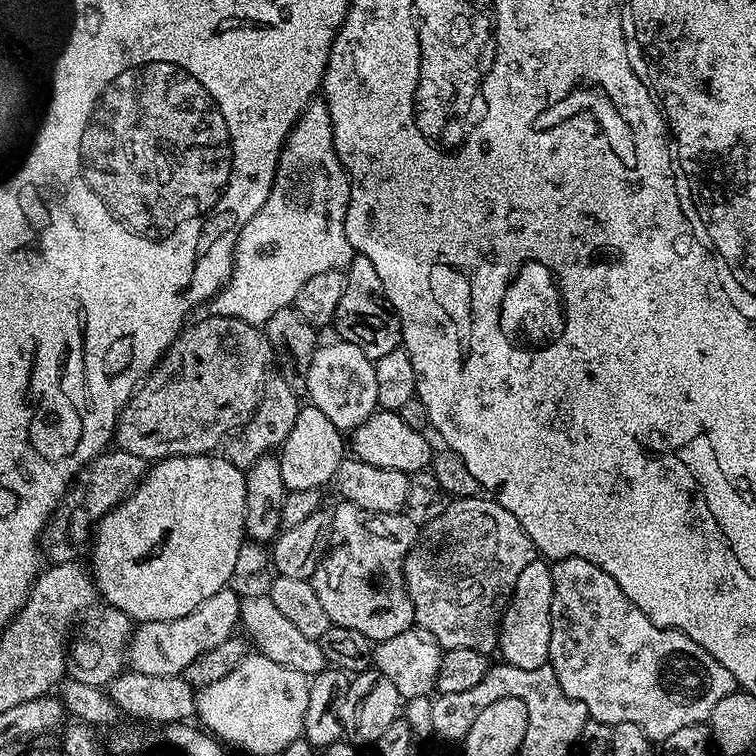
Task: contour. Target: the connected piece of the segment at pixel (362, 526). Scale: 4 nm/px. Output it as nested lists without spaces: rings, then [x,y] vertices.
[[[347,502],[337,503],[332,513],[331,547],[320,560],[318,570],[314,570],[311,584],[318,600],[329,615],[332,624],[346,626],[346,630],[358,630],[358,634],[366,634],[373,642],[386,638],[394,638],[394,634],[402,634],[402,630],[416,624],[414,606],[410,602],[410,594],[404,581],[404,560],[408,552],[416,545],[418,524],[404,512],[371,512],[362,510],[362,506],[354,506]]]

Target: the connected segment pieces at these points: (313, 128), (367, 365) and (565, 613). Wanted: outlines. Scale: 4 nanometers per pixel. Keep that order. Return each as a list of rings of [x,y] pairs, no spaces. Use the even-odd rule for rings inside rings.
[[[313,98],[310,103],[302,110],[302,114],[296,119],[295,126],[290,130],[290,134],[284,143],[284,149],[280,151],[278,158],[278,166],[276,167],[276,177],[272,183],[270,194],[266,198],[266,202],[258,214],[254,214],[254,218],[250,218],[250,222],[246,222],[246,226],[242,226],[239,238],[236,239],[236,254],[232,265],[232,277],[228,279],[228,283],[212,297],[210,301],[210,312],[214,316],[233,316],[239,320],[245,320],[248,324],[263,326],[268,323],[268,319],[278,310],[295,305],[298,290],[302,290],[302,286],[306,286],[306,282],[310,282],[310,278],[314,278],[314,274],[326,274],[326,270],[347,269],[351,262],[354,249],[350,246],[350,238],[346,238],[346,210],[350,202],[351,184],[348,183],[348,173],[340,164],[338,154],[334,150],[334,130],[330,122],[330,110],[328,103],[322,98]]]
[[[339,338],[333,344],[321,343],[308,367],[306,393],[311,407],[322,410],[330,422],[341,430],[357,428],[378,408],[378,382],[374,382],[375,363],[358,346]]]
[[[577,556],[557,560],[552,564],[552,577],[554,578],[554,602],[552,603],[552,633],[550,634],[548,659],[558,678],[558,686],[562,686],[562,690],[570,699],[582,702],[582,706],[586,706],[591,719],[610,725],[634,722],[634,726],[642,726],[642,730],[646,730],[646,734],[652,740],[662,742],[666,738],[670,738],[670,734],[682,730],[682,726],[694,726],[711,721],[714,706],[718,706],[718,702],[722,702],[722,698],[726,698],[726,694],[737,691],[738,685],[734,674],[730,674],[730,670],[726,670],[726,666],[722,666],[722,662],[718,662],[709,652],[702,650],[702,646],[698,646],[698,642],[684,632],[677,632],[675,628],[654,626],[654,622],[650,622],[650,618],[646,618],[646,614],[642,614],[642,610],[638,610],[638,606],[634,606],[634,602],[630,602],[630,598],[626,598],[626,594],[622,594],[622,586],[618,586],[618,582],[614,582],[614,578],[610,578],[610,574],[606,574],[606,570],[594,566],[594,562],[586,562],[586,558]]]

